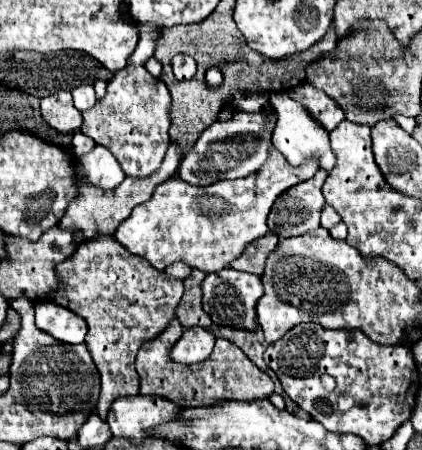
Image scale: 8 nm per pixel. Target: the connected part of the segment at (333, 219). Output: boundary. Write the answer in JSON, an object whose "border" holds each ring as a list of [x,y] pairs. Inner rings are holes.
{"border":[[[325,205],[323,207],[323,213],[321,213],[321,225],[325,227],[325,229],[331,229],[333,225],[337,225],[341,219],[339,219],[339,215],[333,211],[333,207],[331,205]]]}

